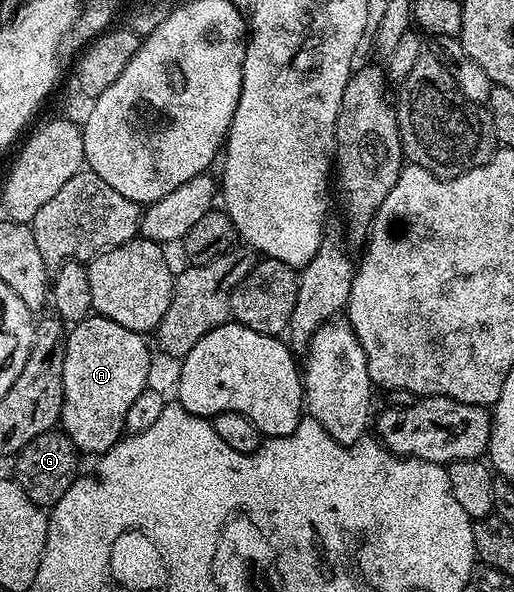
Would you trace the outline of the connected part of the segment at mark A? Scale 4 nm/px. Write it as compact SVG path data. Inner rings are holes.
M88 316L74 323L66 331L67 347L65 348L65 368L63 369L63 412L61 429L73 440L75 449L84 455L98 456L113 448L125 434L125 416L129 412L133 400L148 389L150 360L152 347L147 347L147 338L136 330L121 328L108 318Z

